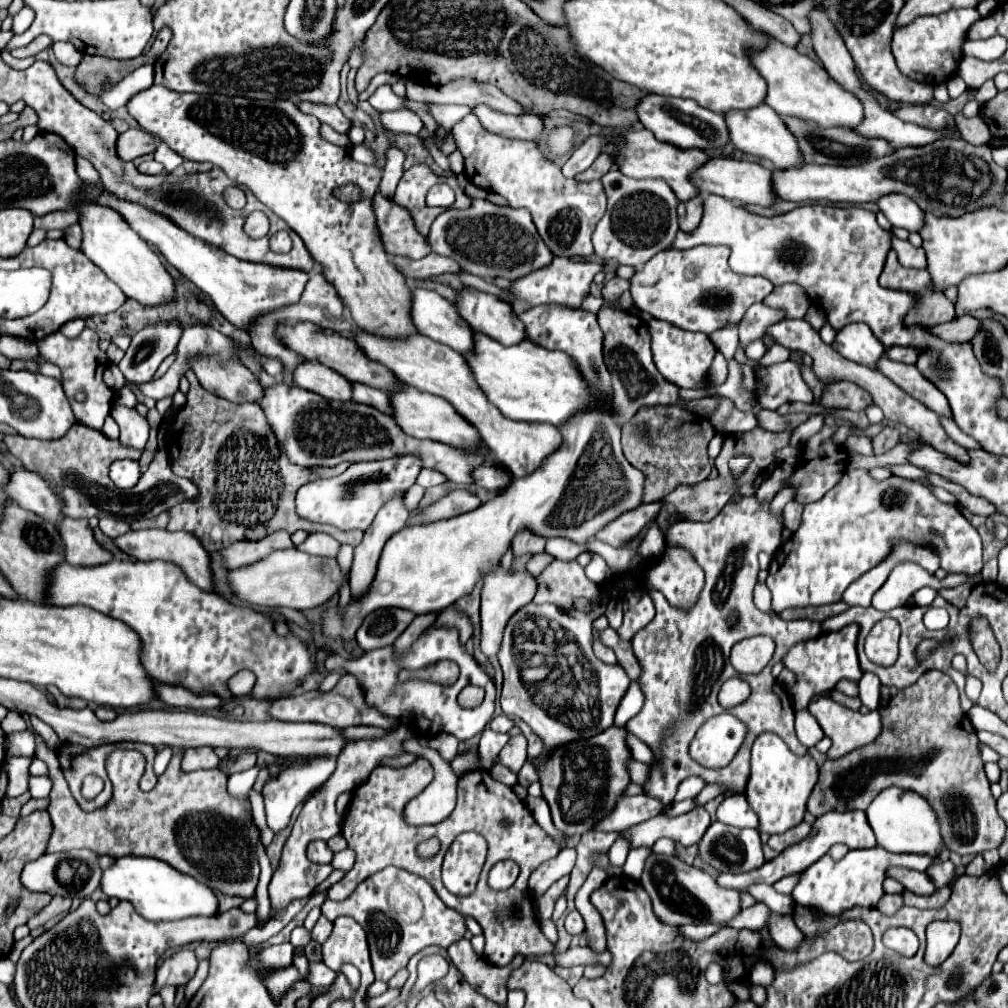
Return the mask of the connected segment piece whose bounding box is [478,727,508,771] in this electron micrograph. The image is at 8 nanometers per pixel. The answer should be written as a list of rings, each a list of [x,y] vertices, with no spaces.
[[[486,727],[482,731],[482,739],[480,739],[480,745],[478,745],[480,759],[482,759],[482,769],[490,771],[492,759],[494,759],[494,751],[500,751],[500,747],[504,747],[506,743],[508,743],[508,735],[496,733],[490,727]]]

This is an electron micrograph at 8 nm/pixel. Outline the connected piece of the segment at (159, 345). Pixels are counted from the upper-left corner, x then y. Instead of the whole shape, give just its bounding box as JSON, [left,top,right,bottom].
[118,319,182,383]

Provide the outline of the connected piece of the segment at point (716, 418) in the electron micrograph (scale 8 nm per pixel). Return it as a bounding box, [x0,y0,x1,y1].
[710,397,758,433]

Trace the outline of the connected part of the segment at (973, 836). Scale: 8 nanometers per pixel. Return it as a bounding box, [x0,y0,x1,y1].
[808,671,1006,855]

